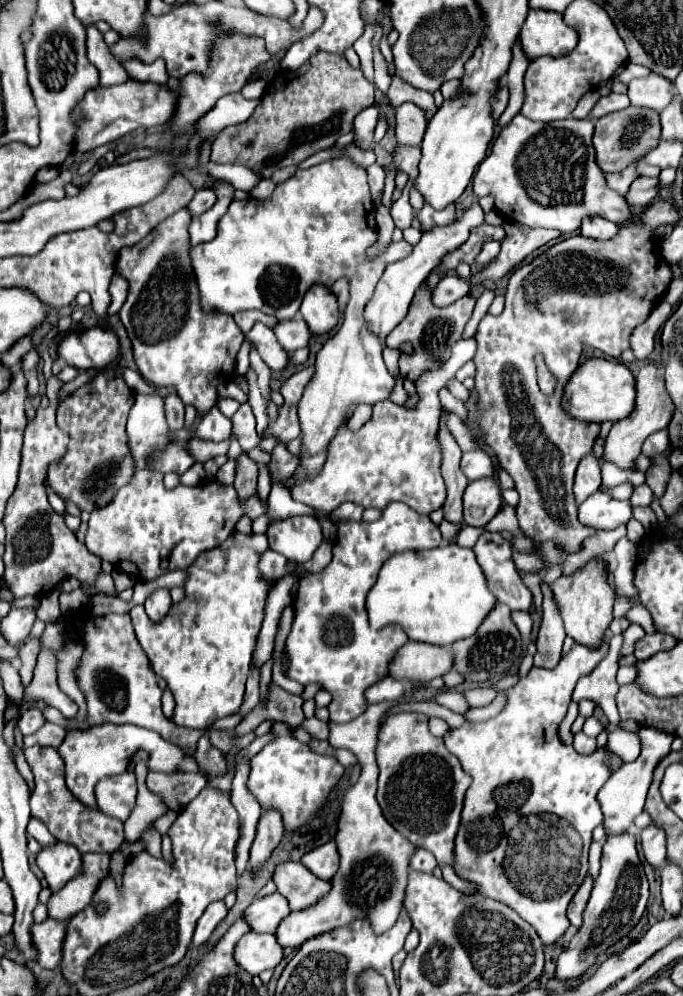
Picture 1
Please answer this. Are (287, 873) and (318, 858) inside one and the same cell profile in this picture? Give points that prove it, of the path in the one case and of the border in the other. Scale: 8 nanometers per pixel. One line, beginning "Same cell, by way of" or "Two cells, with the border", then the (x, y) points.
Two cells, with the border (300, 862), (307, 869), (309, 869), (309, 871), (311, 871), (313, 875), (319, 877), (319, 879), (324, 879), (325, 881), (331, 882)

